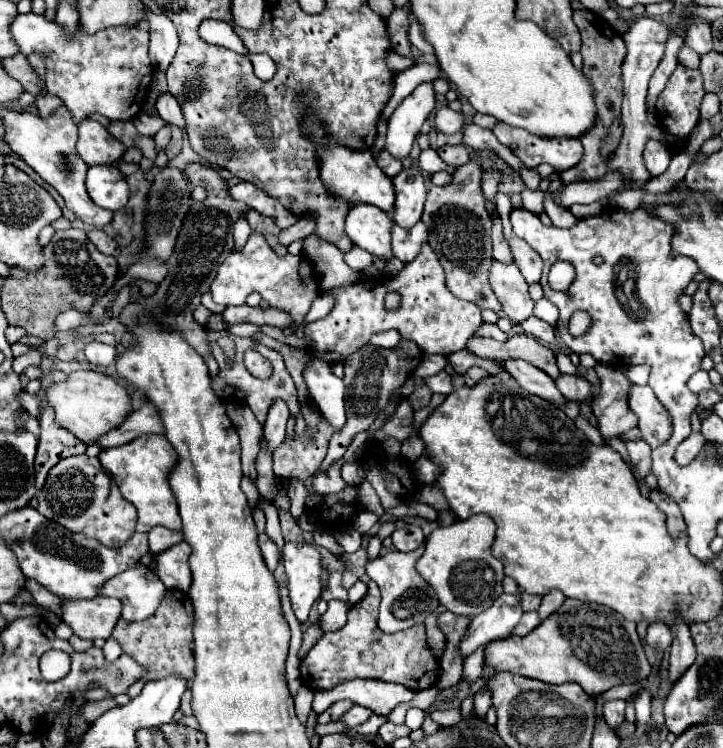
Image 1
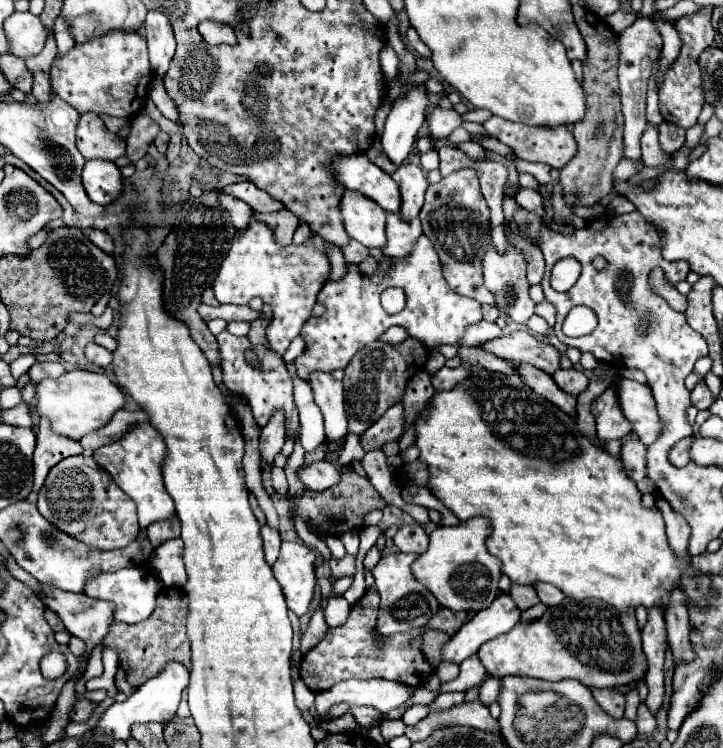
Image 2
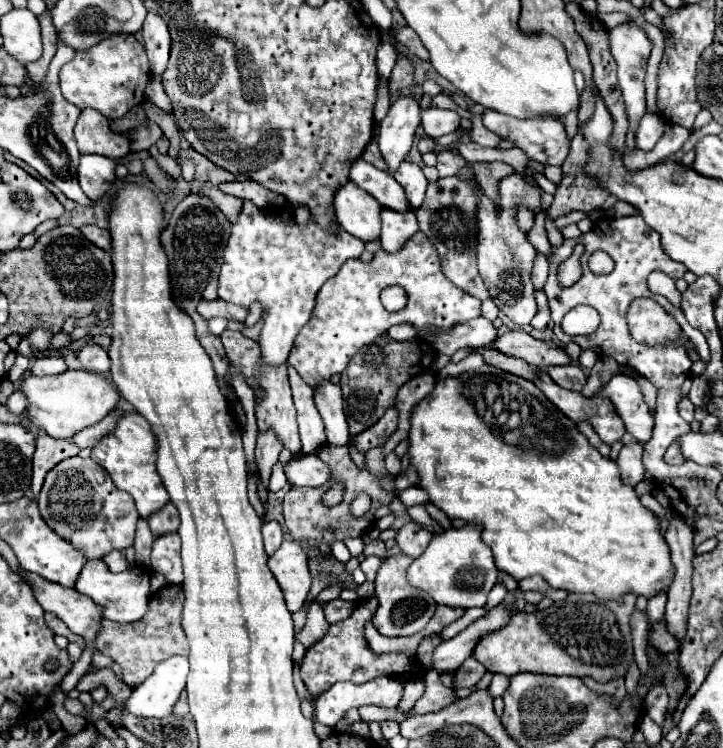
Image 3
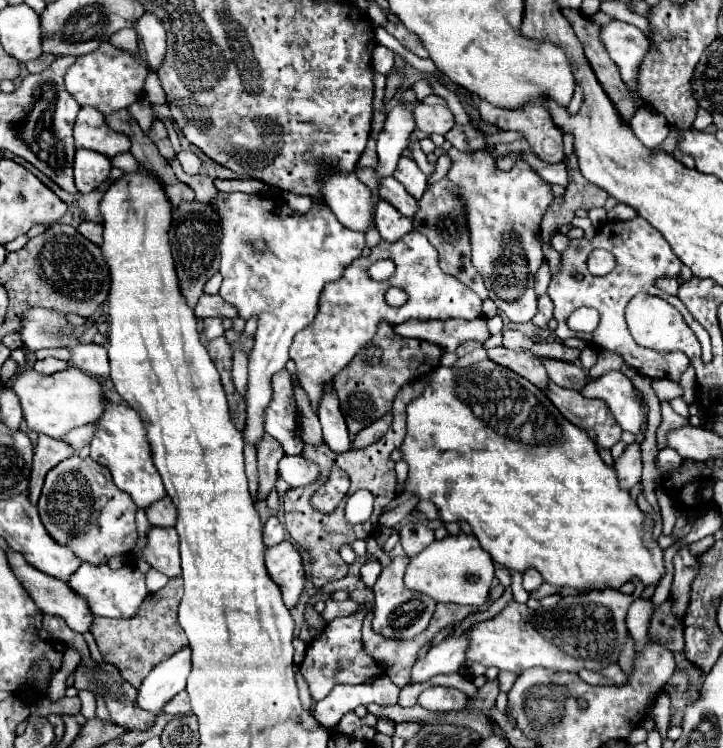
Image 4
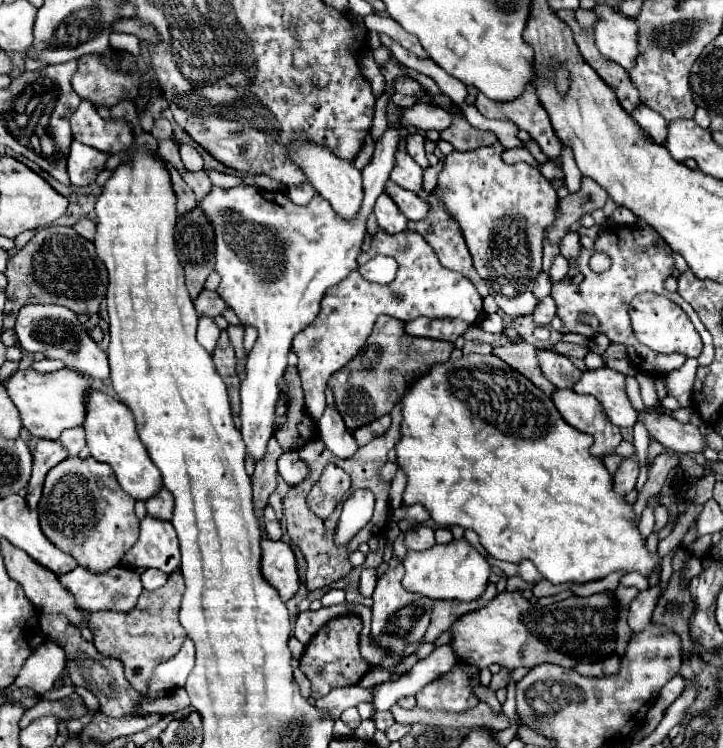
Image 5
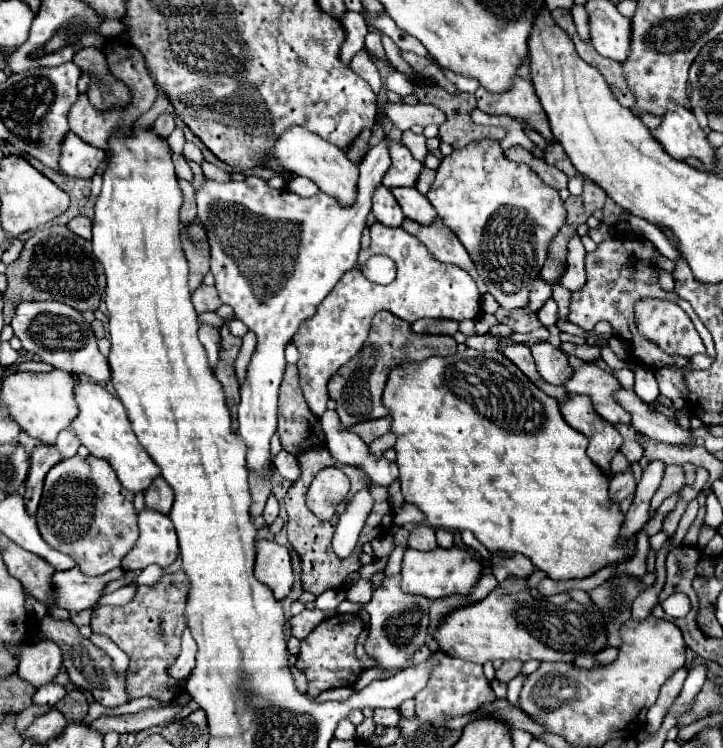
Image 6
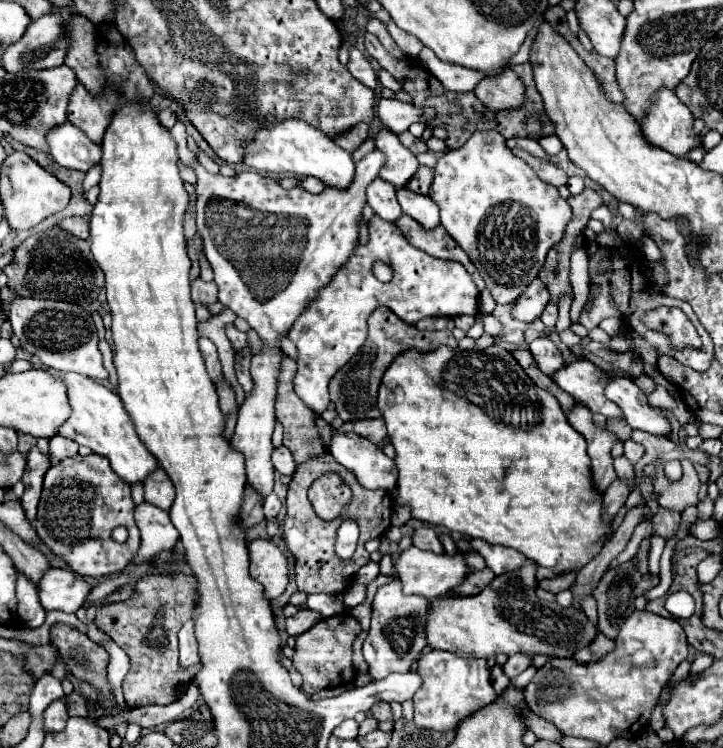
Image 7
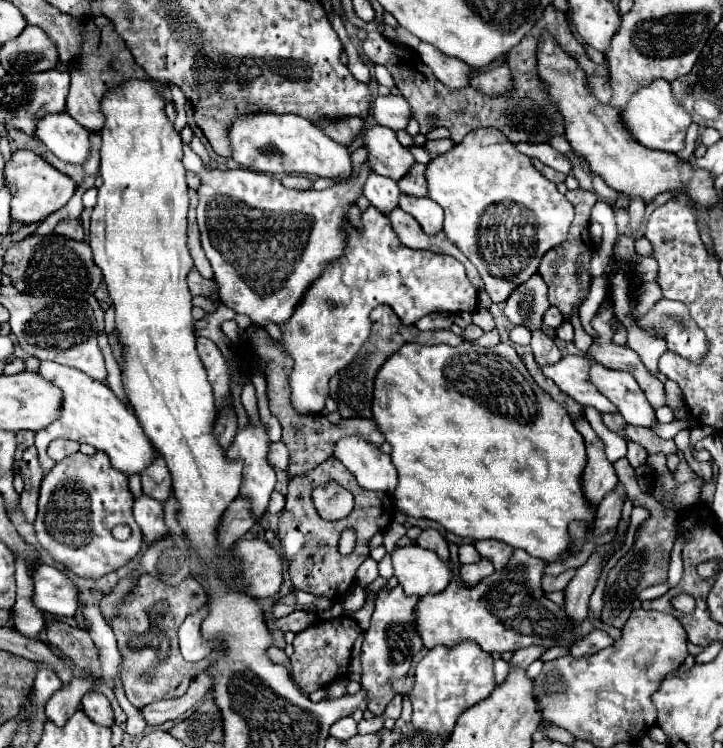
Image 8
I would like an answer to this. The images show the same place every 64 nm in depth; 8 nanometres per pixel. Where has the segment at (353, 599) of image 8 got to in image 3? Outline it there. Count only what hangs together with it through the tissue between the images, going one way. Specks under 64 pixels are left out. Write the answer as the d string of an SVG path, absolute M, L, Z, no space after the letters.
M366 556L366 560L364 560L360 566L362 566L366 578L368 578L368 580L374 580L374 574L378 572L378 566L380 566L380 564L382 564L382 560L380 560L378 556Z

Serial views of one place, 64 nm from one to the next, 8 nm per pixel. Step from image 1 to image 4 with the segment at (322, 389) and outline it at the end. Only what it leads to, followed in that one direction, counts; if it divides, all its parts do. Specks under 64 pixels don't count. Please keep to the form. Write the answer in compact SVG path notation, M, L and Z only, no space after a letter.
M334 388L324 390L318 406L318 418L324 432L324 442L334 452L346 452L350 450L350 436L348 428L344 424L344 416L340 412L340 400Z

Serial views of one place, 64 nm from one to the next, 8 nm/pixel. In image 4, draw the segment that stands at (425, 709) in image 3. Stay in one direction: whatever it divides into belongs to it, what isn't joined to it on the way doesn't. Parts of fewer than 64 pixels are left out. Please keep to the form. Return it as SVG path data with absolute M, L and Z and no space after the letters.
M430 686L420 694L418 704L430 712L450 712L450 710L458 710L458 706L466 702L466 698L468 696L456 688Z

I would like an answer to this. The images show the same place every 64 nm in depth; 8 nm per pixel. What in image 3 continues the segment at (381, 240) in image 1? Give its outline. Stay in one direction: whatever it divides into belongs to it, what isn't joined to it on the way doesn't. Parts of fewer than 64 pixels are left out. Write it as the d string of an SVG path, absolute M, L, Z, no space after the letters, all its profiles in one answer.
M352 182L342 186L334 196L334 210L340 226L348 234L360 238L362 242L380 238L382 206L362 188L356 188Z

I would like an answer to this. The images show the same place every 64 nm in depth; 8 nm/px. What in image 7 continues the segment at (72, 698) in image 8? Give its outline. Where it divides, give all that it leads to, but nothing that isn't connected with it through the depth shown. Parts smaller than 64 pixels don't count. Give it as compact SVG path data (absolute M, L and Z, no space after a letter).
M60 698L58 702L52 702L44 710L44 732L60 732L66 726L68 712L66 712L66 702Z

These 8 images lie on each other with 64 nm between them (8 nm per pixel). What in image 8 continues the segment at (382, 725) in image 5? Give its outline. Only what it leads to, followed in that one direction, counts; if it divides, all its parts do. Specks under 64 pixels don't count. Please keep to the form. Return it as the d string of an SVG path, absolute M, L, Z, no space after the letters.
M402 586L382 588L376 594L376 608L370 620L370 628L366 632L362 644L362 688L368 690L368 710L374 716L382 716L388 702L394 698L390 686L386 684L392 676L406 676L412 668L412 658L422 650L422 638L416 630L416 604L418 596L406 596Z

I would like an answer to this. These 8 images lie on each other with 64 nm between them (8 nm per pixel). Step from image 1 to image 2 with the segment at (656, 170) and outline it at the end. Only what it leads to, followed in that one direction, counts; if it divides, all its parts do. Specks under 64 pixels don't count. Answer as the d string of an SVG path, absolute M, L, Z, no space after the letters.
M648 124L646 134L642 136L642 162L644 162L644 166L658 168L658 166L666 164L668 158L670 158L670 154L666 154L658 142L658 126Z

